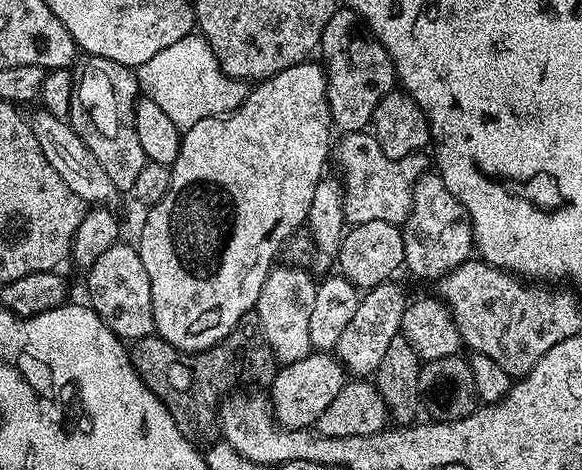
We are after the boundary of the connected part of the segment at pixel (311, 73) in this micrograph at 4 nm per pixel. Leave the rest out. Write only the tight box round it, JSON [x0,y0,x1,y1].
[137,61,333,351]

